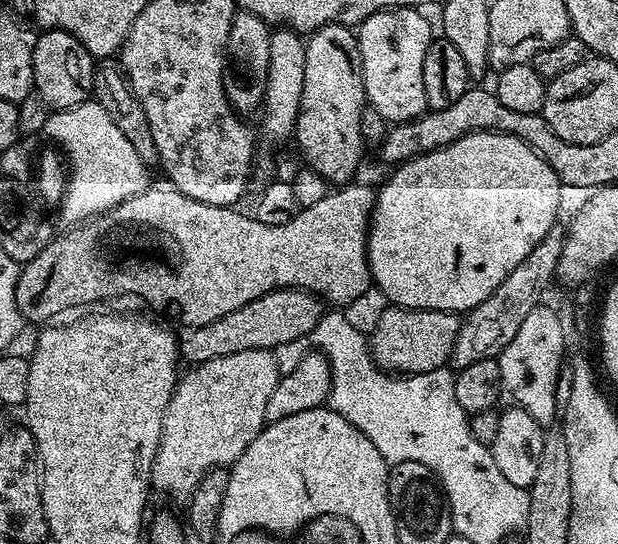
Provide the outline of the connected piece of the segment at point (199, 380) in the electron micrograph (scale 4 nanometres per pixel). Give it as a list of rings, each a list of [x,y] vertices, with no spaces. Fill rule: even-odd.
[[[267,349],[238,351],[238,355],[222,355],[222,359],[210,359],[206,363],[189,368],[189,373],[179,378],[172,392],[166,415],[162,419],[160,446],[156,462],[152,465],[152,489],[161,489],[168,497],[191,498],[192,492],[212,469],[231,467],[242,451],[250,447],[266,422],[266,403],[274,395],[274,387],[280,382],[282,370],[276,362],[275,352]]]

